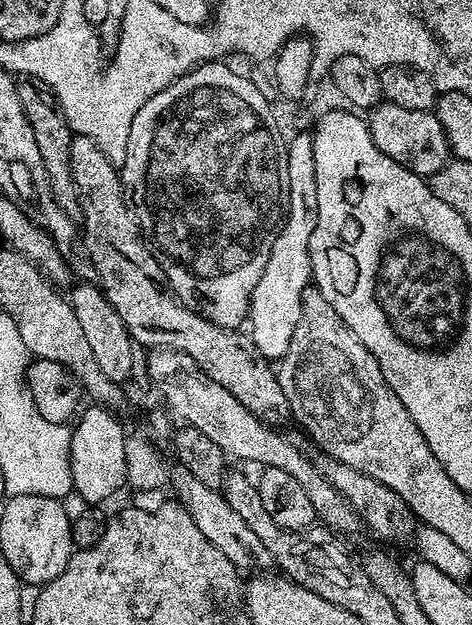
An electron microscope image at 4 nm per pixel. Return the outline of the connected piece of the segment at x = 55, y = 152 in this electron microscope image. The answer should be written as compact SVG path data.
M22 79L17 82L18 98L24 107L24 115L32 127L32 135L36 135L36 147L40 147L40 159L44 159L44 171L48 175L48 183L56 203L72 218L81 218L82 208L78 202L78 192L72 179L72 139L70 125L64 119L62 108L43 81Z

